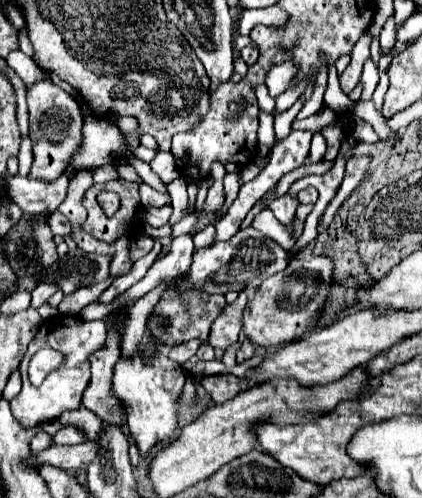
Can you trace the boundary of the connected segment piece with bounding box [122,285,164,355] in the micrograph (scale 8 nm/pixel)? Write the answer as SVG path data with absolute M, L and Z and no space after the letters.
M164 285L154 287L144 297L140 297L126 313L124 317L124 335L122 335L122 355L130 355L138 343L142 341L142 335L146 331L146 319L152 313L154 305L160 301L164 293Z

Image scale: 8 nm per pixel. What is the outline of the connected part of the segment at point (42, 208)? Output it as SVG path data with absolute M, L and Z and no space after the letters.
M68 173L58 181L40 181L22 175L8 177L6 195L10 201L18 203L24 213L46 213L52 215L68 193Z

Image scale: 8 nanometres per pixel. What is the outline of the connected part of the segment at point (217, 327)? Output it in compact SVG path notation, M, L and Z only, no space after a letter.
M238 293L238 299L234 303L228 303L220 317L212 323L212 333L210 333L210 339L208 343L212 347L220 347L220 349L226 349L228 345L236 343L238 341L238 335L240 335L240 317L242 317L242 311L246 307L246 293Z

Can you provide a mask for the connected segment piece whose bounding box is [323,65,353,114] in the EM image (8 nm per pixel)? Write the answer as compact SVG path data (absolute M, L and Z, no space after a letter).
M331 65L328 71L328 86L323 99L325 104L337 114L350 114L353 111L352 102L342 91L335 65Z

